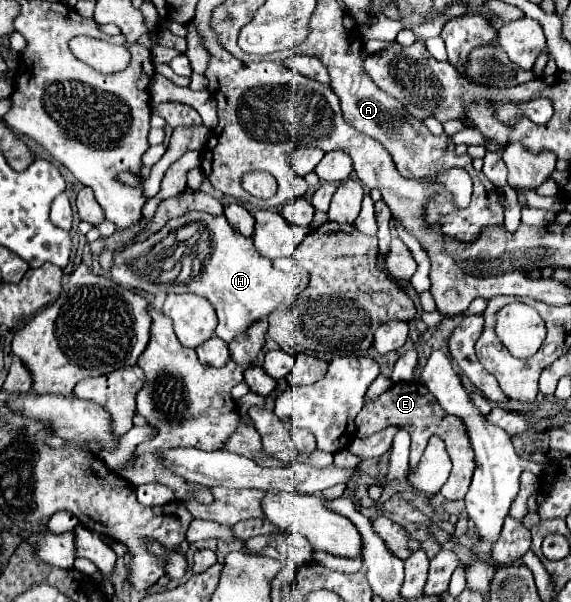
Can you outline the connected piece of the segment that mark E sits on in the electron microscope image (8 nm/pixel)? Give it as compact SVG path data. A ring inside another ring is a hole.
M415 381L413 383L393 383L375 401L365 401L365 407L359 411L359 415L355 419L355 425L357 425L359 437L369 437L369 435L373 435L373 433L377 433L389 425L405 427L411 435L411 461L409 461L411 469L415 469L419 465L419 457L421 457L429 437L441 435L441 439L447 443L447 451L449 451L449 457L453 461L451 475L449 475L447 483L441 487L441 495L449 501L465 497L465 493L469 489L469 481L471 481L473 471L475 471L473 449L471 449L471 439L467 435L467 425L463 423L461 417L445 413L445 409L439 405L439 401L435 401L435 397L431 397L431 393L427 391L425 385L415 383Z

